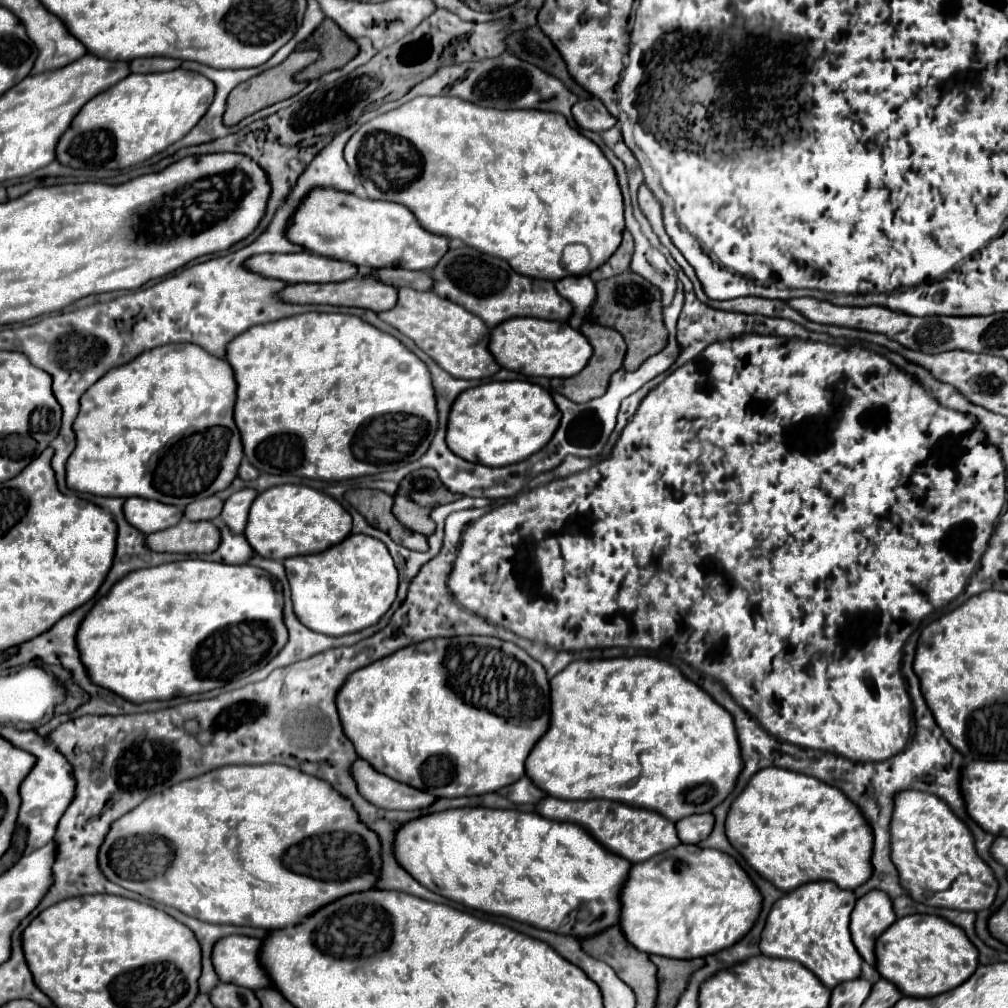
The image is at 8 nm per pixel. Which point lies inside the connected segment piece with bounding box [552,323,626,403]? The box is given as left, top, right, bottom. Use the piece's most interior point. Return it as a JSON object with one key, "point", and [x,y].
{"point":[609,348]}

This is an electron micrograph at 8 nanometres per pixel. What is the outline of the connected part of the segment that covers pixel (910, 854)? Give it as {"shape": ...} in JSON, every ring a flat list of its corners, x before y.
{"shape":[[902,791,896,795,892,817,892,861,900,873,900,883,918,903,956,911,990,909,998,879,990,865,976,853,974,835,950,807,932,793]]}

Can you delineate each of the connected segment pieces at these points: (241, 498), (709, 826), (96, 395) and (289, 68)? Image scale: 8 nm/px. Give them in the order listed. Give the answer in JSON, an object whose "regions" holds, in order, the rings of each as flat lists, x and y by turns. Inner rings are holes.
{"regions":[[[244,487,236,493,232,493,226,501,224,501,224,509,220,513,220,517,224,519,224,523,232,529,242,533,246,527,246,519,248,519,248,509,252,505,252,501,256,499,256,491,250,487]],[[692,815,690,819,680,819,676,823,678,827,678,837,682,843,700,843,708,839,708,835,714,829,714,815]],[[162,345,138,355,138,359,108,371,82,395,80,413,74,421,76,449,66,463,68,487,100,497,154,499,182,509,198,497,226,489,242,461,240,433,232,417,234,401,236,381,230,363,198,345],[152,455,158,457,154,467,150,467]],[[308,49,308,51,294,51,284,63,280,63,278,67,270,69,270,71,264,71,262,75,256,75,254,79,248,79,246,83,240,83,232,93,230,93,230,99,228,99,228,109,226,109,226,115,224,115,224,123,230,127,230,125,236,125,240,123,244,117,264,109,264,107,270,107,278,101,284,101,284,99,290,99,292,95,300,93,308,83,296,83,294,81,294,75,300,73,302,69,306,69,310,63,314,63,318,59,318,51,316,49]]]}

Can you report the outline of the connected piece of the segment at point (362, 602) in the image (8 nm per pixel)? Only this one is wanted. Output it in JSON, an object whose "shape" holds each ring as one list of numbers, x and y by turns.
{"shape":[[350,535,318,555,284,561,300,623,322,635,348,635,372,627,390,609,398,589,398,569,388,547,370,535]]}

